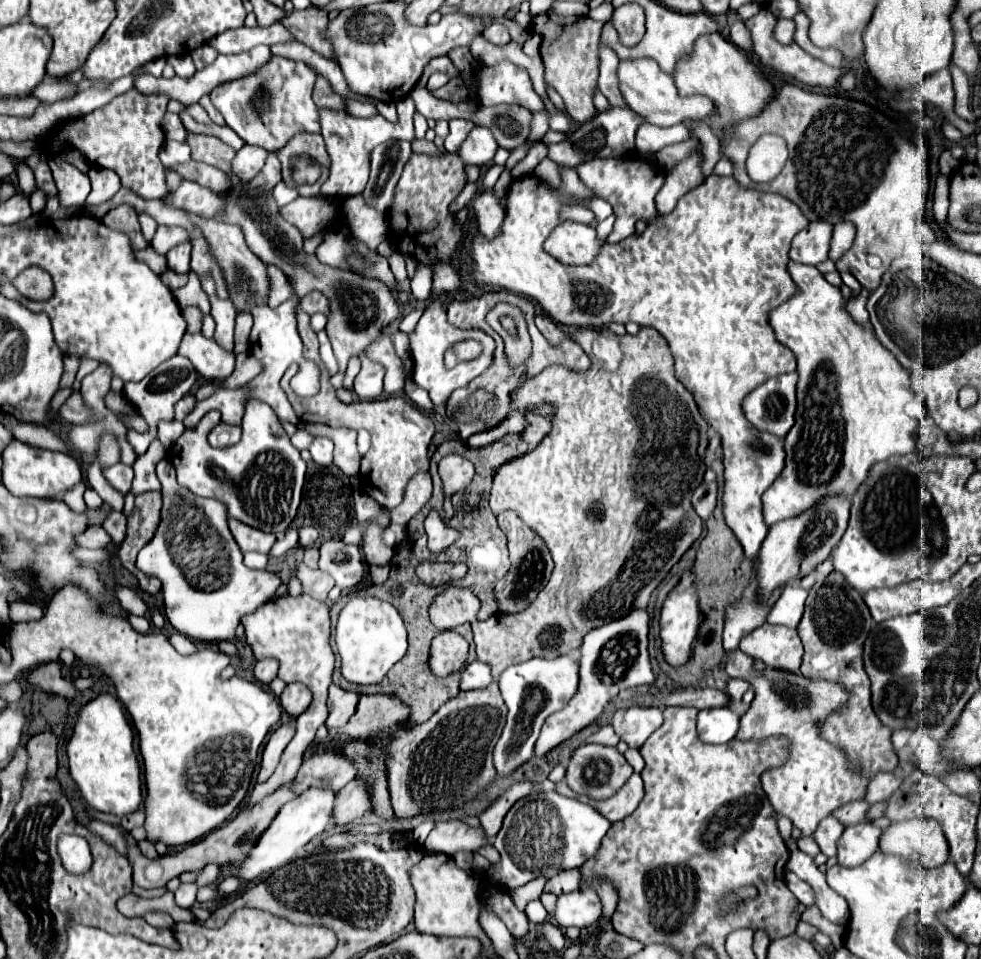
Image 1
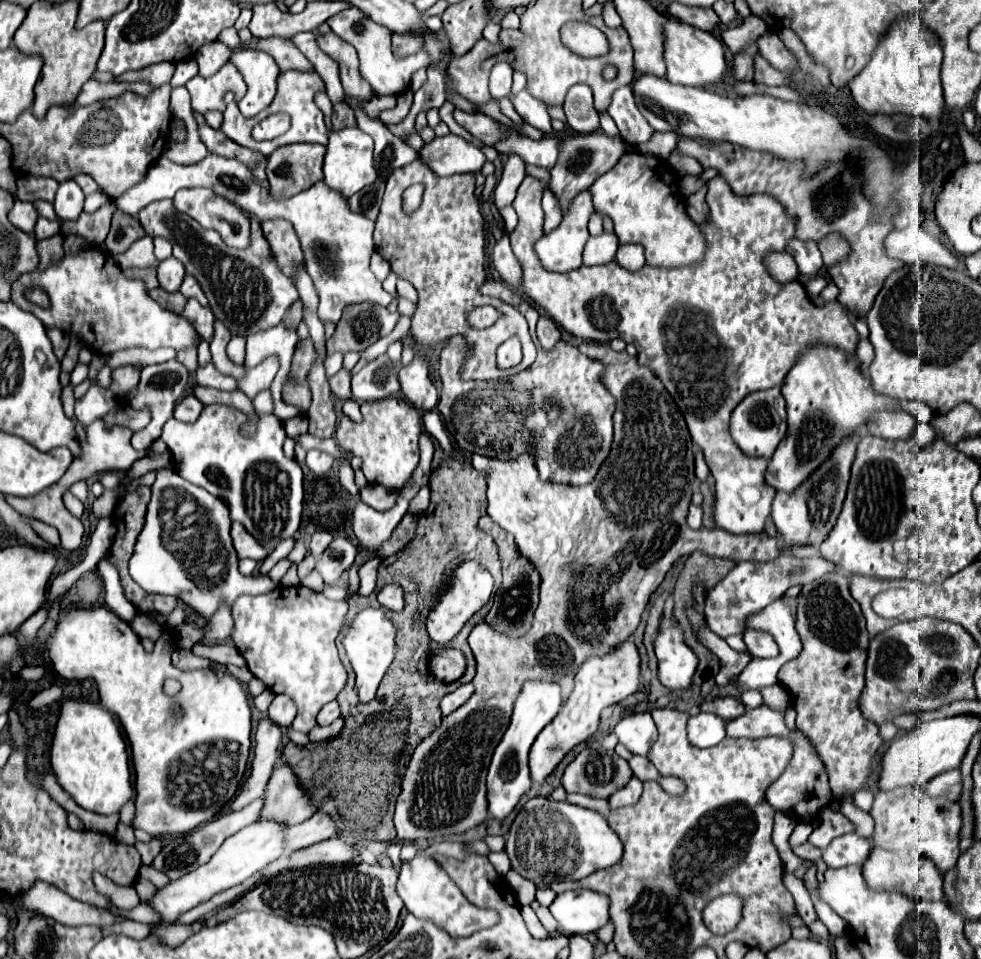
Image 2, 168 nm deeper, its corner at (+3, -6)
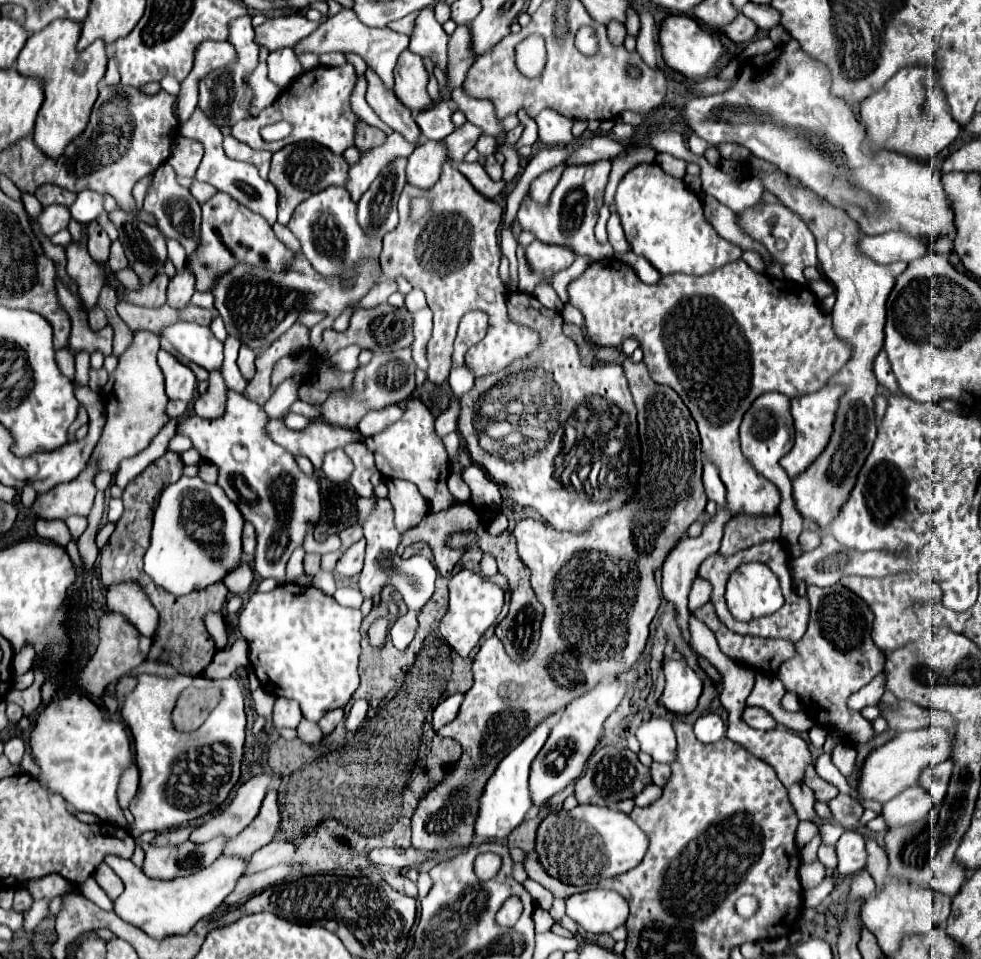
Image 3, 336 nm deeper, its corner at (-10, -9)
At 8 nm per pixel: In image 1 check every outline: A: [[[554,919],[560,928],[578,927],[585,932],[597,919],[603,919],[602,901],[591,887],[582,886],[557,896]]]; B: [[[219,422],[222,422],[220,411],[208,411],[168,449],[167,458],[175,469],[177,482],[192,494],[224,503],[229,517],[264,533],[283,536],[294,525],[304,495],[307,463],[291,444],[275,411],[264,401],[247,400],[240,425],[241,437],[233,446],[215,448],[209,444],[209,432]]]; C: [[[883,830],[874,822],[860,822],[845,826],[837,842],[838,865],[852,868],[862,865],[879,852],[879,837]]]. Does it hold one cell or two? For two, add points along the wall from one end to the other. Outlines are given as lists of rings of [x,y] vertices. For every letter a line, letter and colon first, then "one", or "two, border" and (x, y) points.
A: one
B: one
C: one

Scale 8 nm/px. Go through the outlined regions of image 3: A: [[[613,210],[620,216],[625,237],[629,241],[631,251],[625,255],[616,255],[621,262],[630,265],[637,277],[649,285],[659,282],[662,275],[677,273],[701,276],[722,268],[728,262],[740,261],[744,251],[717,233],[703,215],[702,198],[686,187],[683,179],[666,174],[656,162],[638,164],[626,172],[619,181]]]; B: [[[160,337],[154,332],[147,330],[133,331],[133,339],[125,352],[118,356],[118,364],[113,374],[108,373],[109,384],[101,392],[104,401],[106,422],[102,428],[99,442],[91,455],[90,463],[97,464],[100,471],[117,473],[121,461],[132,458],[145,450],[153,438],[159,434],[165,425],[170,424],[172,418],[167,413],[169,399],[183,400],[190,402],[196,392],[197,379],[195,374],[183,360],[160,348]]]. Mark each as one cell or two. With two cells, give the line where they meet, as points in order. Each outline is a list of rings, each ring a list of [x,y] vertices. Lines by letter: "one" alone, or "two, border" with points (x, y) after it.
A: two, border (631, 251), (642, 255), (661, 275)
B: two, border (160, 348), (157, 351), (156, 360), (163, 374), (165, 392), (170, 398)

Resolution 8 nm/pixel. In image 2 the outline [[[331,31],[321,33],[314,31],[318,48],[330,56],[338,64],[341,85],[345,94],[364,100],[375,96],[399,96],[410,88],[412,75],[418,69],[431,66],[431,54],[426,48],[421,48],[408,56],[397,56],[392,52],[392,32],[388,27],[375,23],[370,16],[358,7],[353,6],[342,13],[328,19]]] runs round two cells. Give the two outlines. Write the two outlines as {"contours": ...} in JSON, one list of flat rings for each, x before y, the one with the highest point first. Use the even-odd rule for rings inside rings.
{"contours":[[[353,6,330,17,327,24,335,35,356,49,360,78,373,90,375,96,399,96,400,93,410,88,412,75,418,69,431,66,431,54,426,48,421,48,408,56,397,56,395,52,392,52,392,32,390,29,372,21,370,16,358,7]],[[317,30,314,31,314,36,321,52,326,53,338,64,340,81,345,94,364,98,364,100,373,99,375,97,373,90,360,78,356,49,340,39,332,30,328,33]]]}

